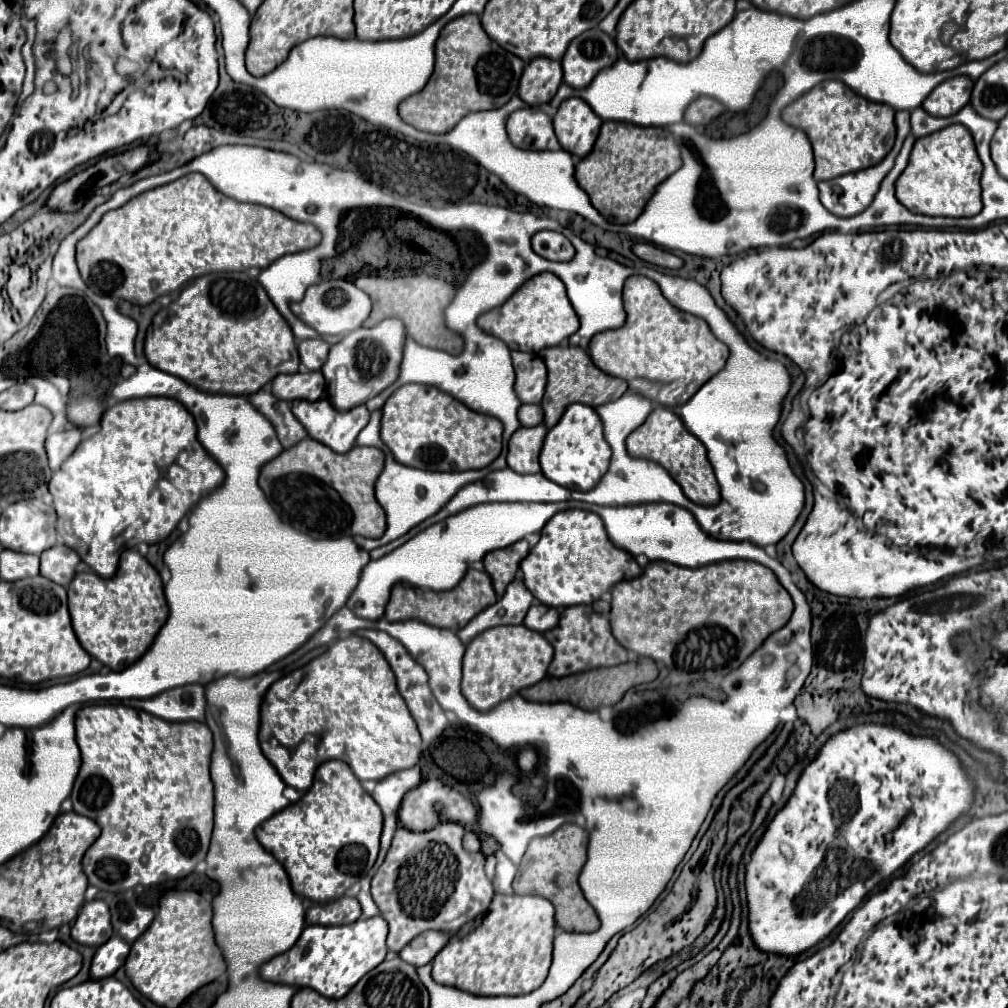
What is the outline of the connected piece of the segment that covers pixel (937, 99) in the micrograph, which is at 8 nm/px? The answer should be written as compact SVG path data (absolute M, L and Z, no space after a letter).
M955 76L941 82L923 102L923 108L933 116L957 114L971 98L973 80L969 76Z

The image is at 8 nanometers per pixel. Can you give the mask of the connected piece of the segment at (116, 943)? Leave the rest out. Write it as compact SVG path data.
M119 936L109 938L103 946L97 948L97 952L93 956L91 978L101 980L107 976L113 976L115 970L125 964L127 954L129 954L129 944L123 938L119 938Z

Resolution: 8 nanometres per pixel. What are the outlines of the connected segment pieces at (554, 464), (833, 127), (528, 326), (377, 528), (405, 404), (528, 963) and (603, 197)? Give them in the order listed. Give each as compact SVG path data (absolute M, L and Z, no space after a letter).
M571 404L563 412L561 420L549 428L541 446L541 472L555 484L575 490L591 490L599 478L607 472L611 448L603 438L603 426L597 412L585 404Z
M825 80L791 102L781 118L803 130L815 152L815 180L831 180L881 162L893 148L895 110L891 106L865 100L839 80Z
M541 272L525 280L523 286L505 304L481 314L477 318L477 326L503 340L509 350L539 352L569 338L579 328L579 320L565 294L563 282L551 272Z
M305 438L261 468L259 486L283 522L313 538L357 534L381 538L385 532L385 512L373 496L373 484L381 468L383 452L379 448L353 446L349 452L337 454L317 440Z
M403 384L387 398L381 412L381 440L393 458L405 466L437 472L479 470L491 464L501 452L501 422L469 410L435 386Z
M495 894L483 918L455 932L433 960L433 980L471 994L519 996L537 990L549 972L553 952L553 904L541 896Z
M603 122L593 150L575 166L575 178L605 220L613 224L629 224L641 214L655 192L655 186L679 170L679 166L679 146L667 128Z

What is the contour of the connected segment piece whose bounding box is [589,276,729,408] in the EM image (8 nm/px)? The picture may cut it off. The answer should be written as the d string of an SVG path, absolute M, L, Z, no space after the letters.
M629 276L623 288L623 304L627 312L625 324L621 328L595 334L589 342L589 354L595 366L599 366L603 372L623 378L629 384L629 392L637 392L653 402L659 402L661 406L675 408L685 404L709 378L713 378L725 366L729 348L711 334L705 320L675 308L651 278Z

